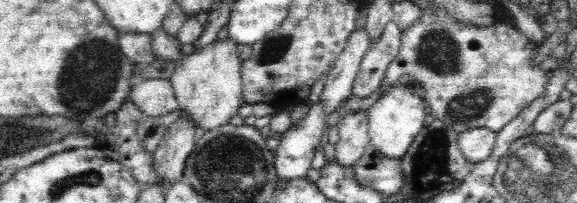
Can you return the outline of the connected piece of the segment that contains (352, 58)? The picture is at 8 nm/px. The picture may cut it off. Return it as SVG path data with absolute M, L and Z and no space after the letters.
M364 26L355 29L348 36L344 50L336 58L334 66L327 72L327 80L324 85L320 101L326 105L327 116L337 107L340 101L348 98L353 92L355 76L366 50L370 45L368 30Z

